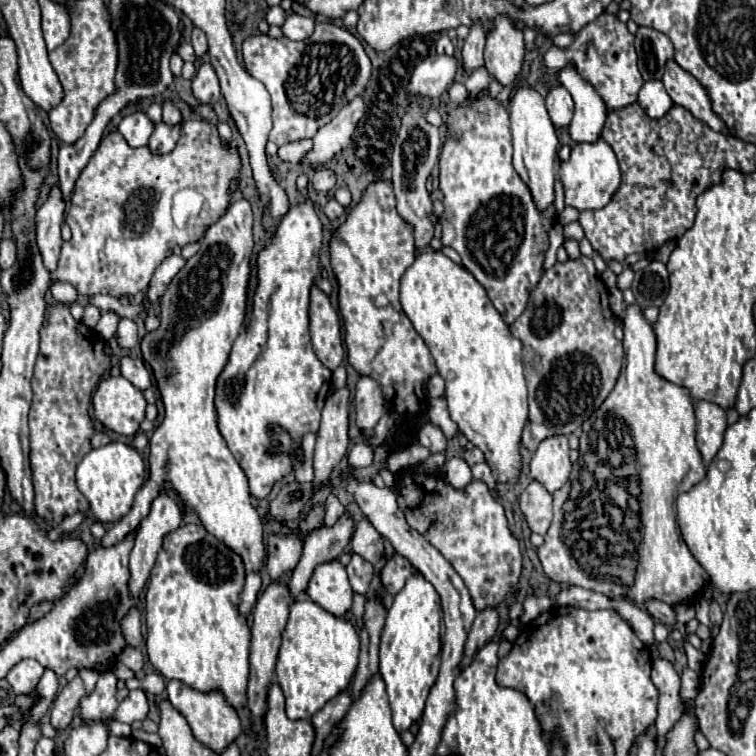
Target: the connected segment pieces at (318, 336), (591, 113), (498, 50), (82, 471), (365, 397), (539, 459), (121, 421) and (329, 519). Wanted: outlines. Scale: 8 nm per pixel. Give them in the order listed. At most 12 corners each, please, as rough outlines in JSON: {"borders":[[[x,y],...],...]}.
{"borders":[[[311,287],[309,319],[315,355],[331,371],[345,357],[339,317]],[[571,63],[557,81],[571,93],[571,139],[593,143],[607,119],[605,101]],[[497,15],[487,33],[485,67],[501,85],[521,71],[523,31]],[[111,441],[77,465],[101,523],[131,511],[145,479],[131,445]],[[361,375],[355,385],[357,425],[365,435],[387,411],[381,385]],[[565,435],[539,443],[531,477],[547,491],[565,485],[571,473]],[[103,379],[93,393],[93,417],[133,437],[147,401],[133,383]],[[331,493],[325,503],[325,523],[331,525],[345,507]]]}

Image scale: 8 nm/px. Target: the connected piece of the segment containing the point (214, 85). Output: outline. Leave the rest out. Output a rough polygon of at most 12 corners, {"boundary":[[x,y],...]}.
{"boundary":[[209,63],[197,69],[193,95],[211,105],[221,99],[219,79]]}

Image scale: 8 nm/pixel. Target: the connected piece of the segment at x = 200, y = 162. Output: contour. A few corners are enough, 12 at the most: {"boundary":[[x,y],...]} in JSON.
{"boundary":[[201,119],[151,155],[103,137],[53,281],[135,295],[229,207],[235,147]]}

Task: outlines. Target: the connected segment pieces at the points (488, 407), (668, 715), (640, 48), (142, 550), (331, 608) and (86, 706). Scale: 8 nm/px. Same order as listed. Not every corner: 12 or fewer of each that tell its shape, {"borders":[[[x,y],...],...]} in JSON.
{"borders":[[[441,251],[401,277],[451,419],[499,481],[527,423],[521,341]],[[653,657],[651,681],[659,691],[657,745],[679,719],[679,675],[675,667]],[[639,27],[635,49],[643,79],[661,79],[673,43],[657,29]],[[157,495],[131,549],[129,589],[139,597],[163,535],[181,525],[179,503]],[[337,559],[317,565],[307,595],[329,613],[351,609],[353,589]],[[111,671],[79,701],[83,721],[101,721],[111,735],[131,737],[129,724],[113,719],[119,705]]]}

